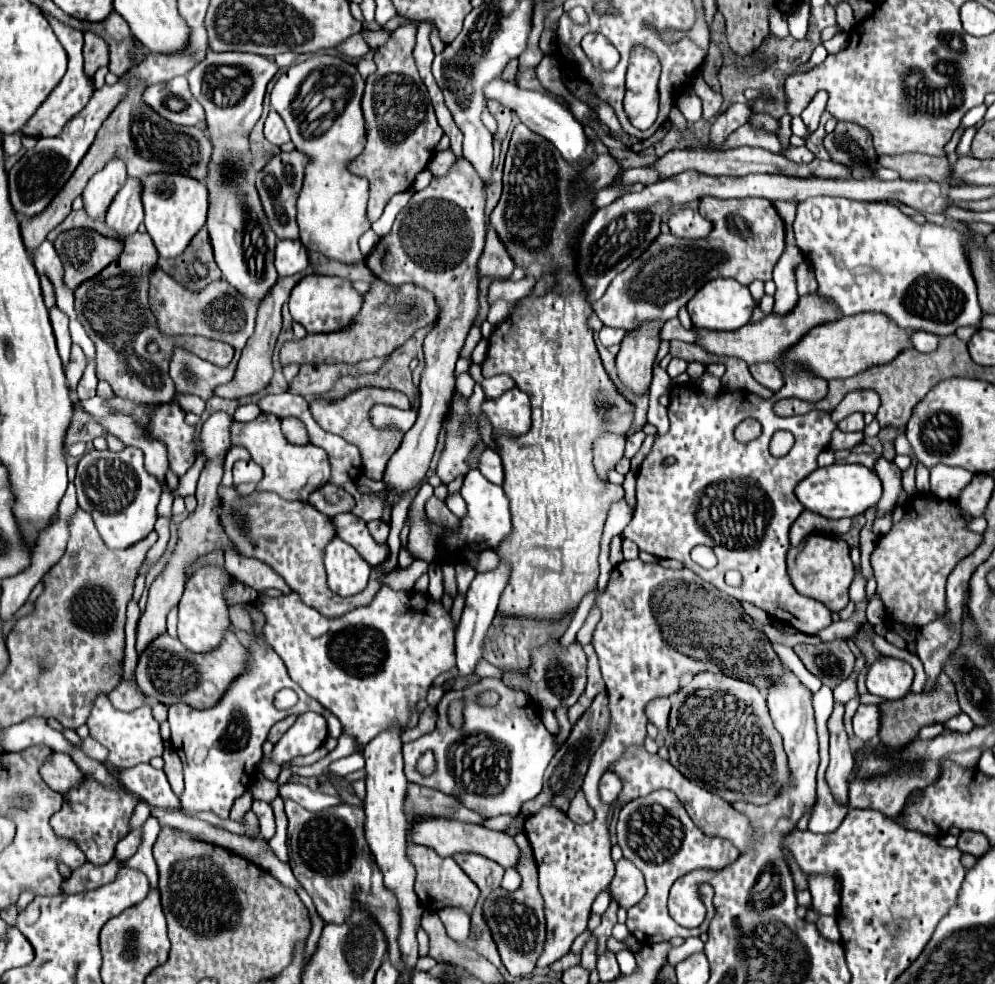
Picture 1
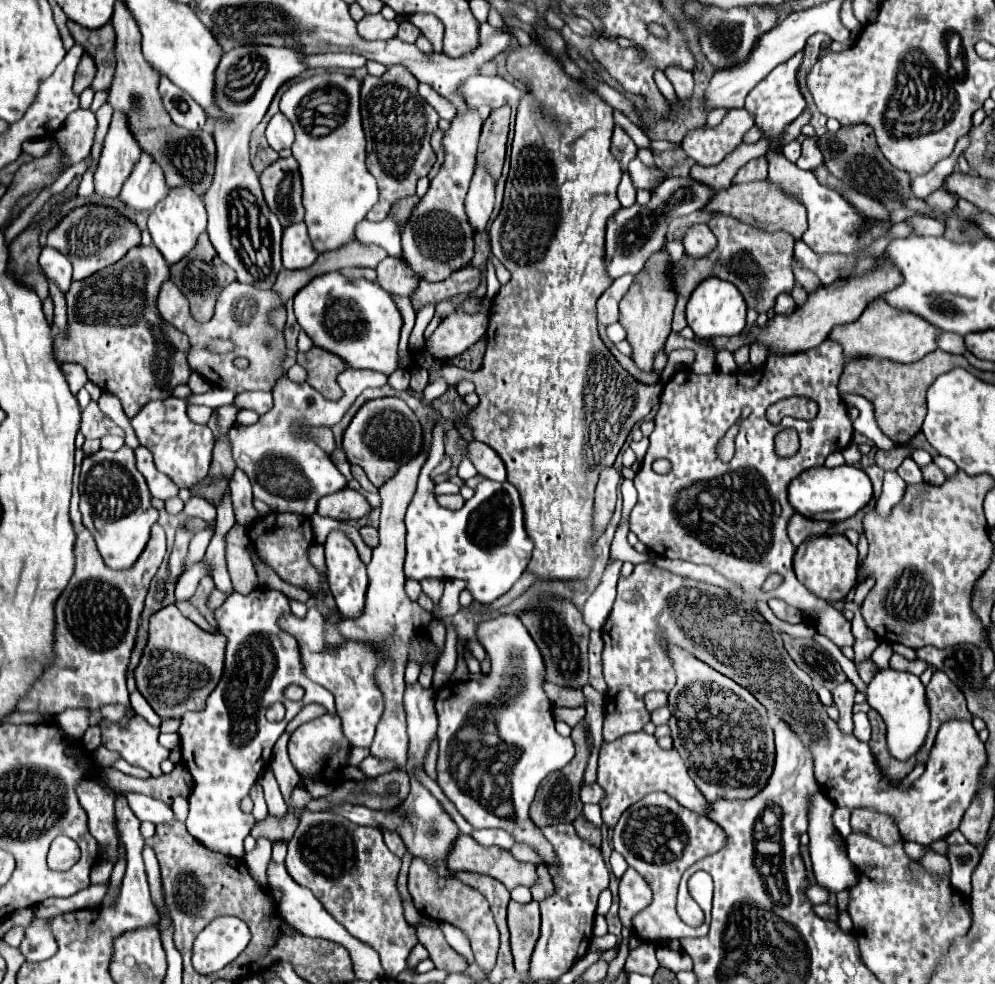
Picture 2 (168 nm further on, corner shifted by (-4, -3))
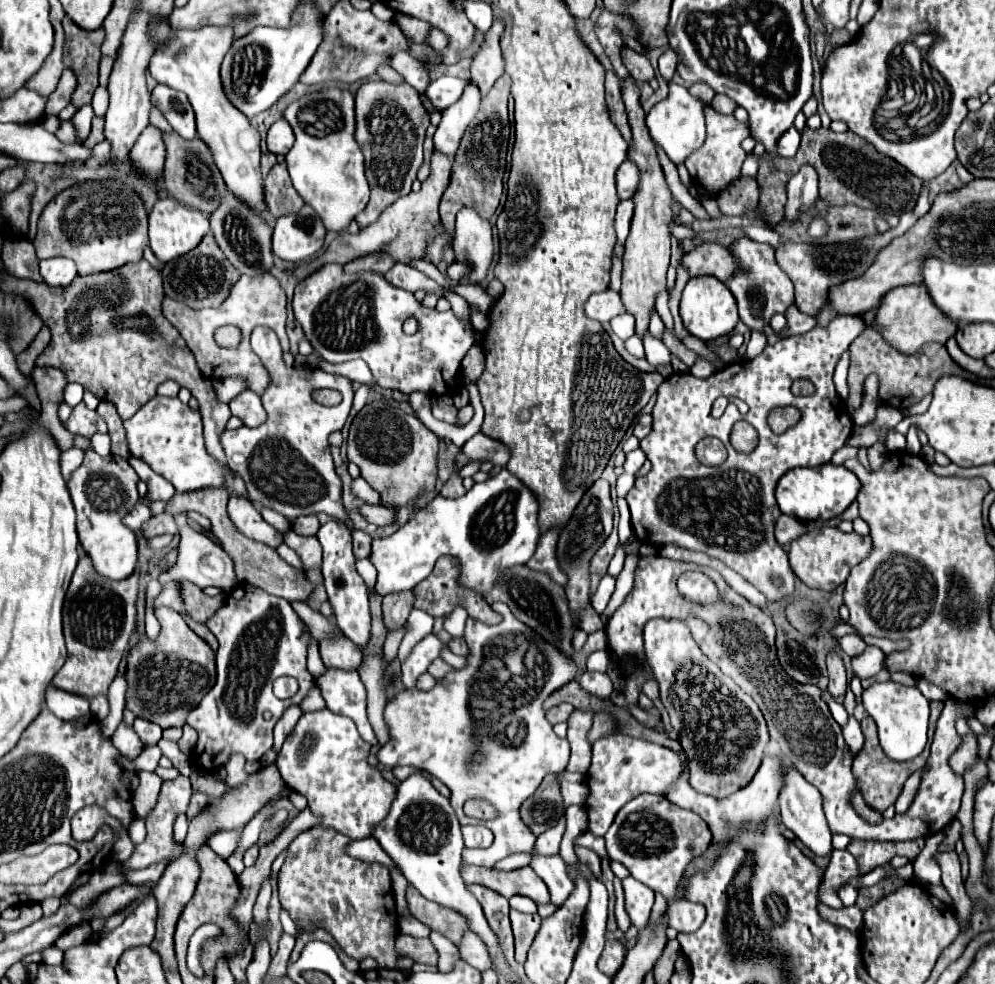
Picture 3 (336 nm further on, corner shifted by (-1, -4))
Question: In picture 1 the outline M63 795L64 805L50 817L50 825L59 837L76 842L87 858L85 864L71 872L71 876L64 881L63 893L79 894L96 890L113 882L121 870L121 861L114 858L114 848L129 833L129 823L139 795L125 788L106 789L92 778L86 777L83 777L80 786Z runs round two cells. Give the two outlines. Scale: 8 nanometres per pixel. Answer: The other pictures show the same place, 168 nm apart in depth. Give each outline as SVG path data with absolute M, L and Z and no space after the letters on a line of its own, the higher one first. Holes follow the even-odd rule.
M83 777L80 786L64 795L64 805L52 817L50 825L59 837L69 838L84 851L87 862L102 865L115 856L118 842L129 833L129 823L139 795L125 788L106 789L92 778Z
M114 857L110 862L102 865L94 865L86 861L80 868L71 872L71 876L64 881L63 893L79 894L96 890L113 882L120 870L121 861Z

